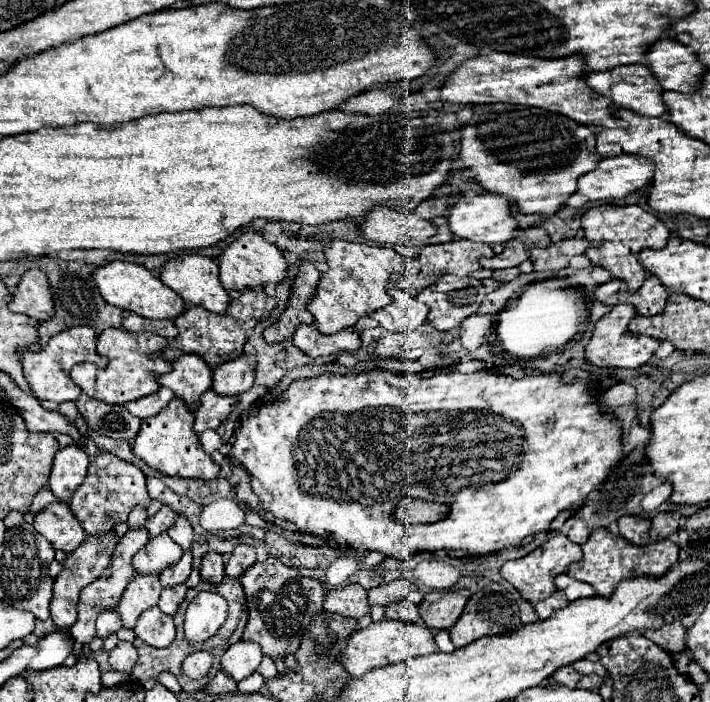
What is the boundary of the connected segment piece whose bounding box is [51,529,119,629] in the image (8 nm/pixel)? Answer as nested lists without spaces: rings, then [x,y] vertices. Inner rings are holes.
[[[107,531],[107,535],[87,535],[83,539],[83,543],[71,551],[71,555],[67,555],[67,559],[63,561],[63,569],[59,573],[59,577],[55,579],[55,585],[53,585],[53,599],[51,599],[51,619],[53,623],[57,625],[57,629],[65,629],[65,627],[71,627],[75,621],[77,621],[77,601],[79,601],[79,591],[89,585],[91,581],[95,581],[103,571],[105,567],[109,565],[111,561],[111,555],[117,547],[119,539],[115,535],[115,531]]]

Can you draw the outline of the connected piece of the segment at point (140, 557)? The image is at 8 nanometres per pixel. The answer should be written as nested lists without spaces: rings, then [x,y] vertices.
[[[167,535],[149,539],[149,543],[133,557],[133,567],[137,573],[161,573],[167,565],[175,563],[181,557],[183,549]]]

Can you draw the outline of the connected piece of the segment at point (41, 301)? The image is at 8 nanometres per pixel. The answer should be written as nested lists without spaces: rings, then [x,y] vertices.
[[[41,269],[25,271],[9,303],[9,309],[13,313],[25,313],[39,321],[47,321],[53,315],[55,309],[53,309],[49,281]]]

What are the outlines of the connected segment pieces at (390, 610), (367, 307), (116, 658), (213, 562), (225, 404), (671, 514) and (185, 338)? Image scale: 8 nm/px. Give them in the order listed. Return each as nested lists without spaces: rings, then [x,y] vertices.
[[[399,601],[399,603],[391,603],[387,607],[387,619],[399,619],[405,623],[417,623],[419,621],[419,607],[413,605],[411,601]]]
[[[333,239],[325,247],[325,259],[329,269],[321,275],[319,287],[315,289],[311,303],[307,303],[307,309],[315,317],[315,327],[325,335],[351,327],[359,317],[389,305],[391,297],[385,291],[389,275],[409,267],[409,261],[391,247],[349,243],[343,239]]]
[[[119,641],[115,649],[109,651],[109,665],[115,669],[115,671],[131,671],[133,665],[137,661],[137,651],[133,647],[133,643],[129,641]]]
[[[211,551],[207,555],[203,555],[201,559],[201,577],[209,583],[219,583],[225,579],[225,565],[223,565],[223,555]]]
[[[205,391],[201,395],[201,407],[195,411],[195,431],[203,433],[207,429],[217,429],[235,409],[239,397],[235,395],[215,395],[215,391]]]
[[[661,511],[651,519],[651,531],[649,531],[649,539],[651,541],[659,541],[669,537],[671,533],[675,533],[679,529],[681,521],[681,513],[679,511]]]
[[[245,289],[245,291],[241,291],[241,295],[237,299],[231,299],[225,313],[213,313],[203,307],[189,307],[173,319],[179,333],[175,339],[167,339],[167,347],[163,349],[161,357],[165,361],[177,361],[177,357],[181,357],[185,353],[197,353],[197,355],[203,355],[203,359],[211,367],[237,359],[239,355],[243,355],[243,345],[247,341],[247,333],[259,321],[267,319],[275,305],[277,305],[277,297],[269,297],[263,289]]]

